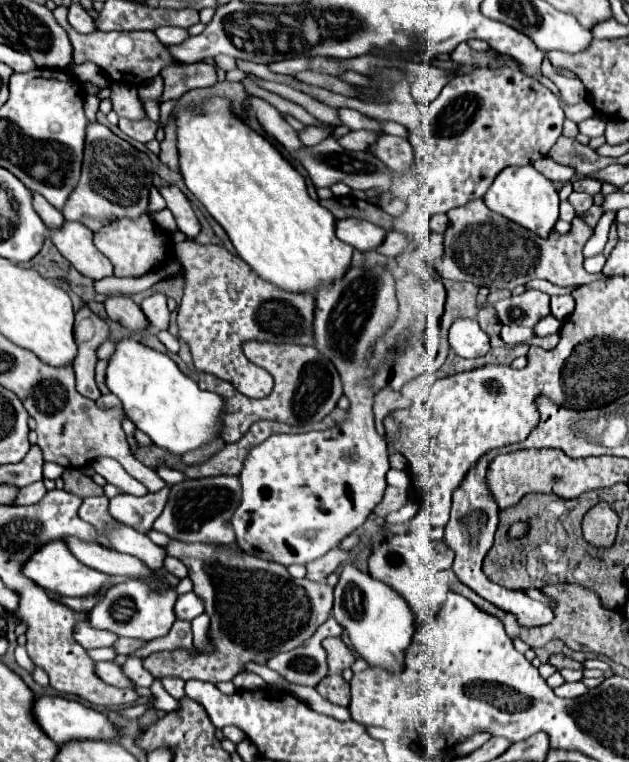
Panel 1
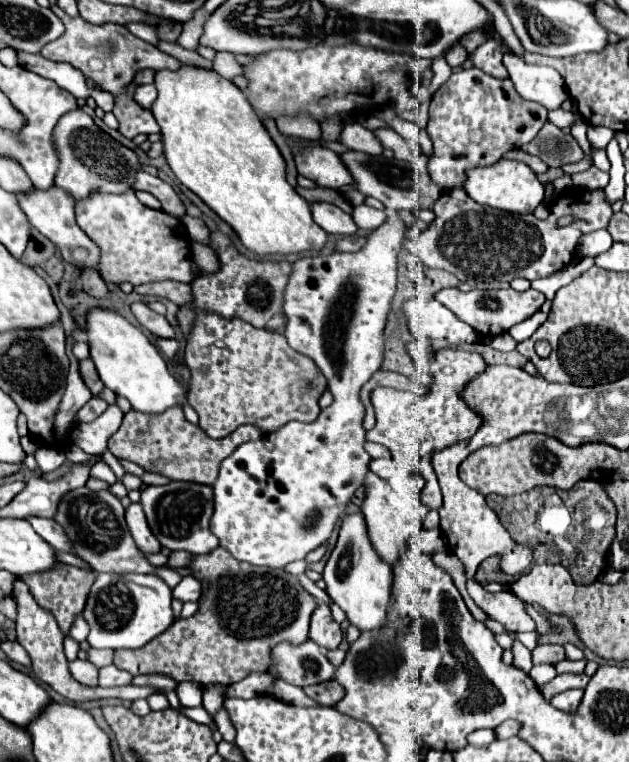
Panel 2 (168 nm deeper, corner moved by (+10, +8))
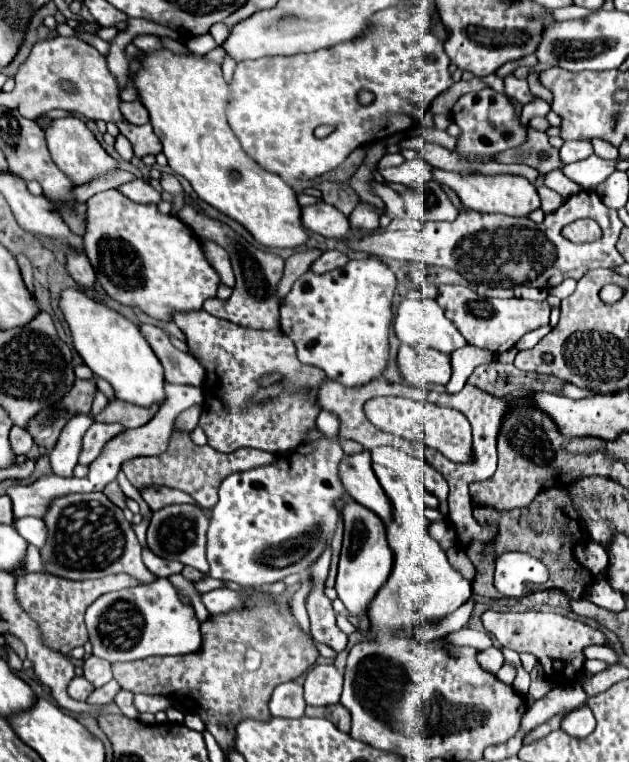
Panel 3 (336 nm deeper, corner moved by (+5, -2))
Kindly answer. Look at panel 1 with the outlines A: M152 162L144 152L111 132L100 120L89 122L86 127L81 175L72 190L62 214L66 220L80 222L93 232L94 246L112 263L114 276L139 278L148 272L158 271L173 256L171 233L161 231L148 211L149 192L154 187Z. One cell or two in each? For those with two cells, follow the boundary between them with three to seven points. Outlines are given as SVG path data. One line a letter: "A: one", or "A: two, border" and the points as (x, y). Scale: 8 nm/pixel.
A: two, border (147, 211), (135, 218), (125, 216), (114, 219), (93, 233)

